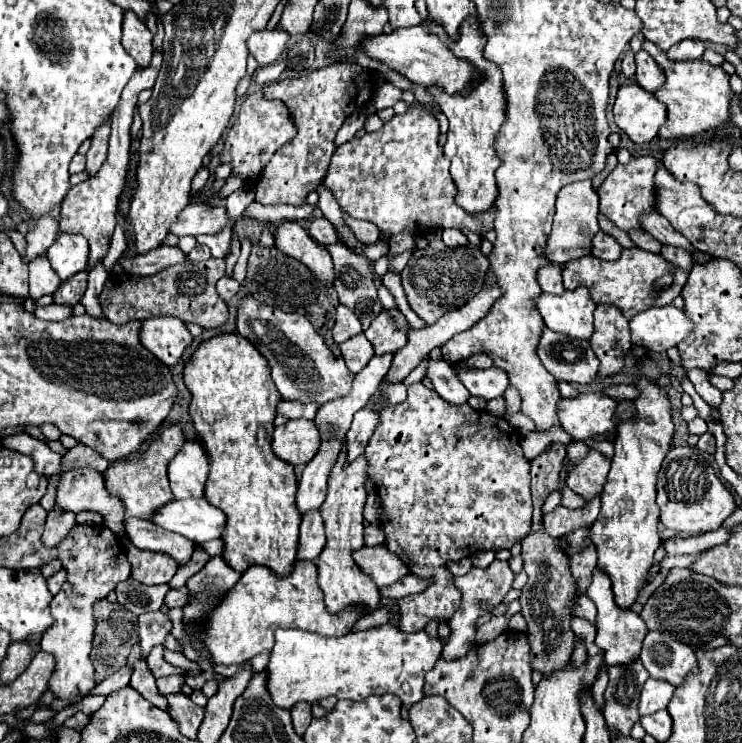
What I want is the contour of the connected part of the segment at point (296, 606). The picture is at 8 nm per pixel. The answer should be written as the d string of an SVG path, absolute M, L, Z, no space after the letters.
M296 561L294 571L284 577L278 577L262 565L248 567L236 587L232 587L222 605L208 619L204 641L212 661L216 665L242 665L262 651L272 651L274 631L280 627L316 631L324 637L350 633L354 623L364 617L366 611L360 605L350 605L342 613L330 613L324 605L316 577L318 571L312 561Z

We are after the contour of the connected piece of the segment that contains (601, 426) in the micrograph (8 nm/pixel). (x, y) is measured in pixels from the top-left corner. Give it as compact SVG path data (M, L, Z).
M583 393L560 401L560 423L572 439L594 439L614 431L616 399L604 393Z

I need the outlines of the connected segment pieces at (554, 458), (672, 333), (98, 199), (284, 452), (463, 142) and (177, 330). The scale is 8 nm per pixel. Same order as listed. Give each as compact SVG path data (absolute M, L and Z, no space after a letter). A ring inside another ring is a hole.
M554 445L552 449L546 449L538 459L530 461L530 473L532 473L532 529L531 532L541 528L543 514L541 511L548 493L552 489L560 489L560 479L558 473L562 469L566 449L564 445Z
M674 305L650 307L630 319L632 343L650 351L668 351L692 331L692 319Z
M154 51L152 63L146 69L138 69L130 83L126 85L126 91L122 91L122 99L118 107L112 113L112 133L108 141L108 159L102 165L102 171L98 175L82 181L80 185L74 185L68 189L66 199L62 201L62 211L60 211L60 229L62 233L80 233L88 239L90 243L90 259L88 267L94 265L102 255L108 253L110 247L110 237L116 225L116 207L118 207L118 197L124 189L126 183L126 171L128 171L128 159L130 159L130 125L134 121L134 109L136 109L136 97L142 89L152 89L154 79L158 77L158 69L162 65L162 55Z
M306 419L288 421L286 425L276 427L272 435L274 453L290 465L306 465L316 455L320 443L322 437L318 435L316 423Z
M478 17L466 19L466 23L462 23L462 31L456 43L450 43L450 39L446 39L446 31L442 31L438 23L430 23L428 19L426 25L430 27L430 33L438 35L438 39L442 39L442 43L446 43L446 47L450 47L450 51L458 59L468 61L476 69L476 75L480 77L478 83L466 95L446 95L446 91L442 91L440 87L426 87L426 91L430 91L432 99L450 121L444 157L450 161L450 175L458 187L456 203L468 213L482 213L494 205L494 199L498 195L494 171L498 169L500 159L494 149L494 137L506 119L504 117L506 95L502 87L502 73L494 63L490 63L484 57L482 47L486 45L486 35L482 35L482 27L478 27Z
M162 315L142 321L140 341L162 363L174 367L180 361L182 353L190 347L192 335L182 319Z

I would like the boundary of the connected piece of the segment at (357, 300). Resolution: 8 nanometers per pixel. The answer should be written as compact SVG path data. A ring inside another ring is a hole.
M340 241L334 245L326 245L326 251L332 255L334 261L334 287L338 291L340 303L350 307L360 317L364 329L368 329L372 319L382 311L368 261L362 255L350 251Z

